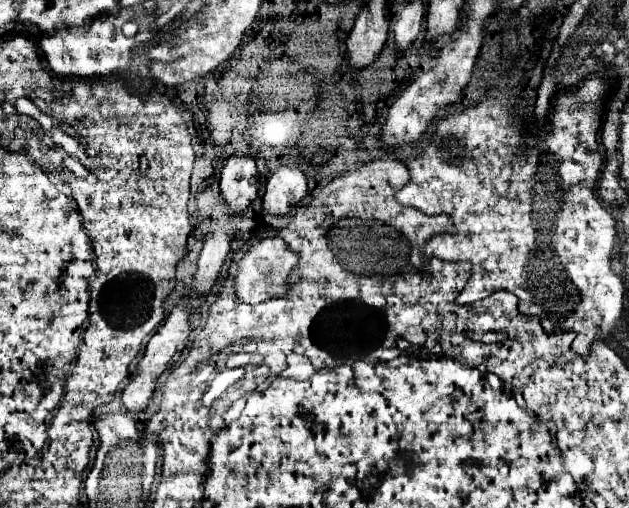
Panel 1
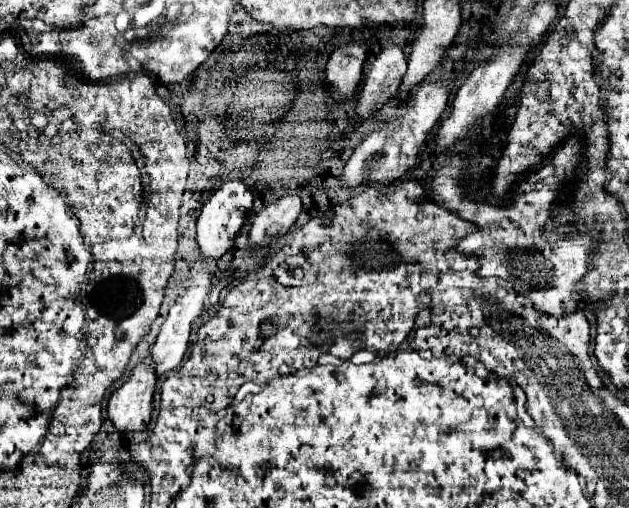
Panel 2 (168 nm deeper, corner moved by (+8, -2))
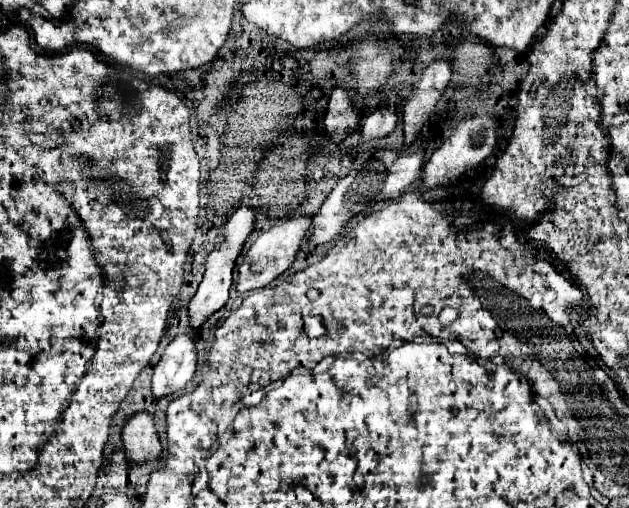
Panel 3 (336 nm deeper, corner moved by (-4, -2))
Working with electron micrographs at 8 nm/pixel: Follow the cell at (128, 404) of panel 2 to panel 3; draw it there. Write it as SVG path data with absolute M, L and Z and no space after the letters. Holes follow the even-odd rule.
M144 412L134 414L122 430L122 442L130 466L140 466L152 460L160 460L162 446L150 414Z

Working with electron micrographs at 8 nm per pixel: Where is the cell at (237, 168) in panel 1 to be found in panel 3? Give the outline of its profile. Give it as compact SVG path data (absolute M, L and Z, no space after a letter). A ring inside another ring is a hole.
M238 208L226 222L220 238L218 238L218 246L214 252L210 252L208 262L206 262L206 274L204 280L200 282L198 292L194 294L194 298L188 304L188 316L190 316L190 326L194 330L198 330L214 312L218 312L226 300L228 300L228 290L232 284L232 268L234 262L242 250L242 244L246 242L248 234L254 230L254 210L252 208Z

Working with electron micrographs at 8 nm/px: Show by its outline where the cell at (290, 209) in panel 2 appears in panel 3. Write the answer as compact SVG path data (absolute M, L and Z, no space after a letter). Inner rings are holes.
M298 216L298 218L282 218L276 222L276 226L272 226L270 230L266 230L264 234L258 236L258 240L252 244L252 248L246 252L242 264L238 266L238 292L248 292L248 290L256 290L262 286L268 286L272 280L276 280L282 272L286 272L290 268L290 264L296 258L296 252L300 248L302 238L306 236L310 228L310 216Z

